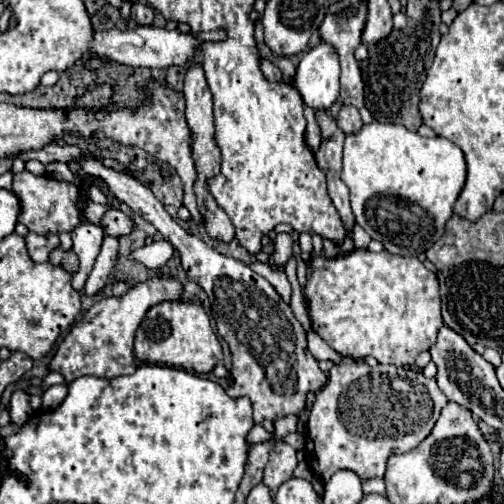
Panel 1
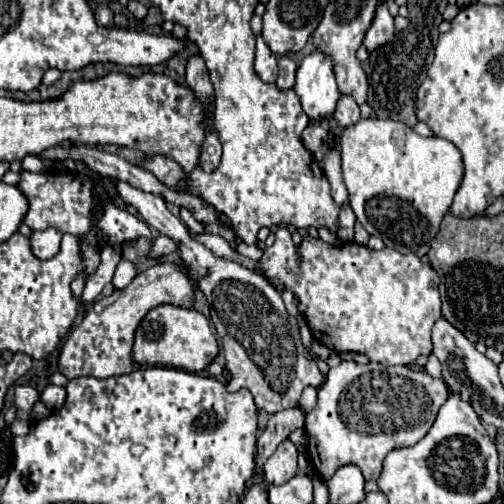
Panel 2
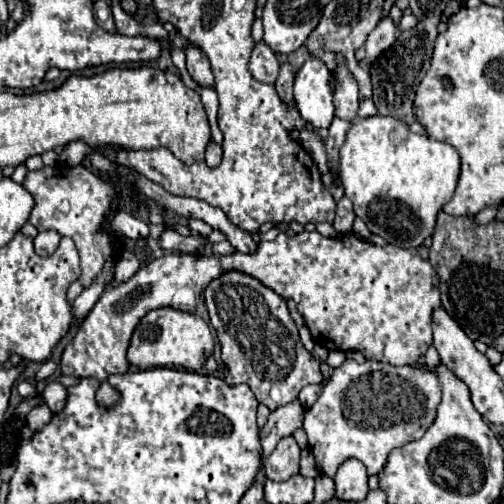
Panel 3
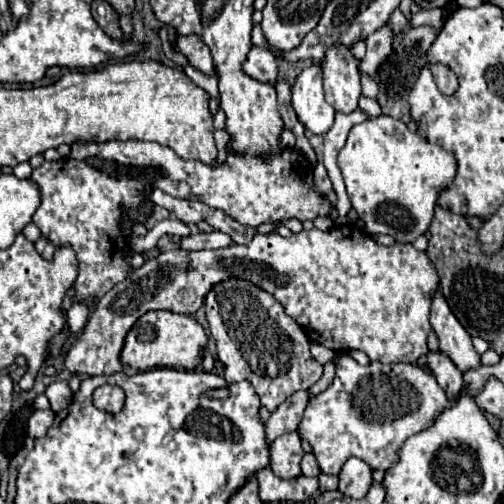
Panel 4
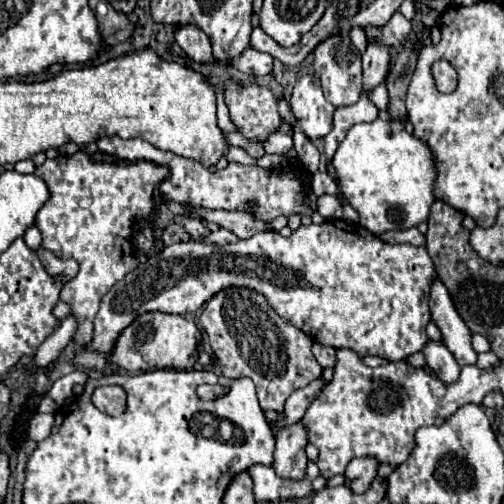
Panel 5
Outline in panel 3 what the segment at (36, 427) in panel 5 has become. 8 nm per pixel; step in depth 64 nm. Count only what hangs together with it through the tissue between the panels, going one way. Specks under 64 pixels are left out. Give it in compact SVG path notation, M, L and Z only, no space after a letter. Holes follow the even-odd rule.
M40 404L38 408L30 410L30 414L26 416L26 424L32 432L38 432L40 428L44 428L44 424L48 424L48 420L52 418L52 412L46 404Z

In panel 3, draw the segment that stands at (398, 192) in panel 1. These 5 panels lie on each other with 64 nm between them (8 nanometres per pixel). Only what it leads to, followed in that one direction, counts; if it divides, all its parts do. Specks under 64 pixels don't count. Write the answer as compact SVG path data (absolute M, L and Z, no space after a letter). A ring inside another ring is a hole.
M390 116L356 118L340 148L340 178L346 196L354 204L356 216L366 222L372 234L378 234L400 248L418 248L432 236L436 214L450 200L458 176L460 156L450 144L432 140L424 134L412 134L404 122Z

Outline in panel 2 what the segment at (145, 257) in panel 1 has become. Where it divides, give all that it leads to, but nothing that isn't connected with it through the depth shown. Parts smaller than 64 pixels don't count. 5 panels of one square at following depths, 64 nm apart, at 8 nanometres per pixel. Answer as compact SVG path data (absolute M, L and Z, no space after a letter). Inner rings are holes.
M160 236L160 238L154 240L154 246L152 246L152 250L150 250L150 256L152 256L152 258L160 258L160 256L170 254L170 252L174 252L174 250L178 250L178 244L176 244L172 238L168 238L168 236Z

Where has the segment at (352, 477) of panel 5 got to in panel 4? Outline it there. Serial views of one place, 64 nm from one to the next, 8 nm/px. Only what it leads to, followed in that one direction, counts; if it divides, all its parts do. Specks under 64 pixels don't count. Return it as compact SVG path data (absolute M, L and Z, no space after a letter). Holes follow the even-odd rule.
M350 458L340 472L338 490L352 498L362 498L372 484L372 468L360 458Z

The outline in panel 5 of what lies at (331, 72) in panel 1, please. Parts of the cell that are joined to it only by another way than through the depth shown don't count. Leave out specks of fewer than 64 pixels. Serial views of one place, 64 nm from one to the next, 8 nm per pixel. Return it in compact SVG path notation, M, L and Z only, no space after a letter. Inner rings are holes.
M306 74L300 78L300 82L294 86L290 108L306 138L324 138L332 130L332 116L336 108L324 98L320 78L316 74Z

